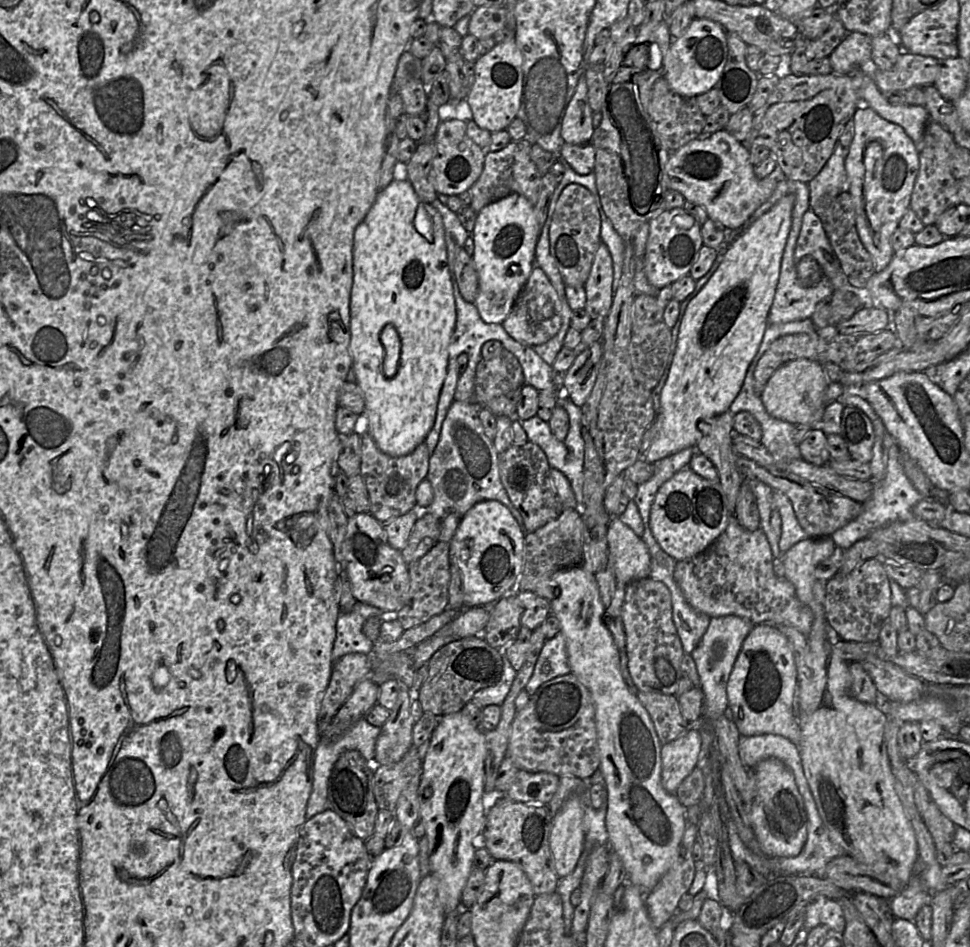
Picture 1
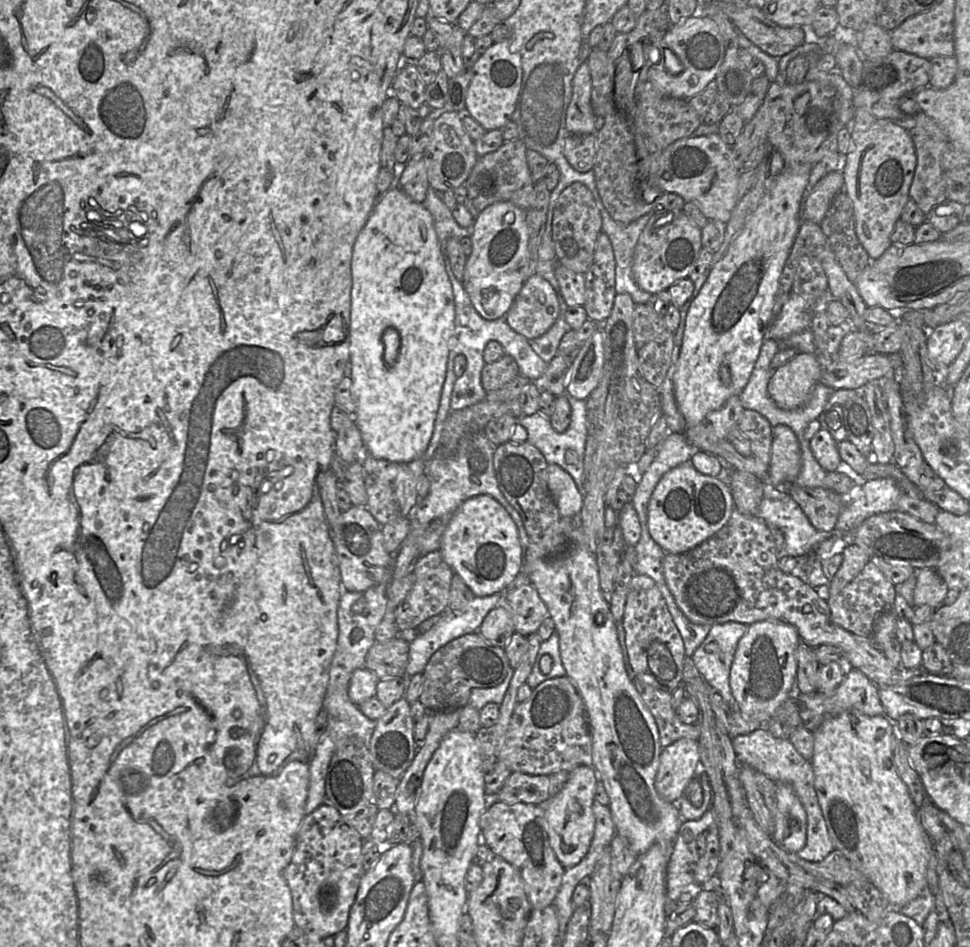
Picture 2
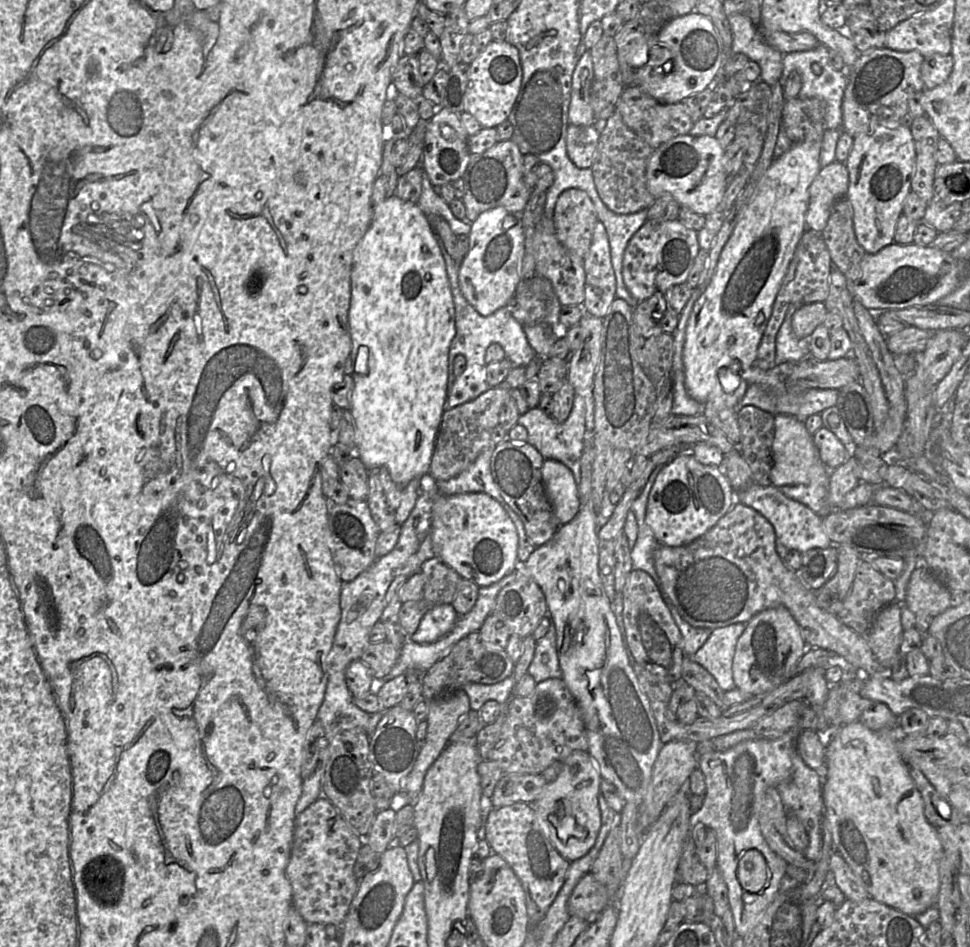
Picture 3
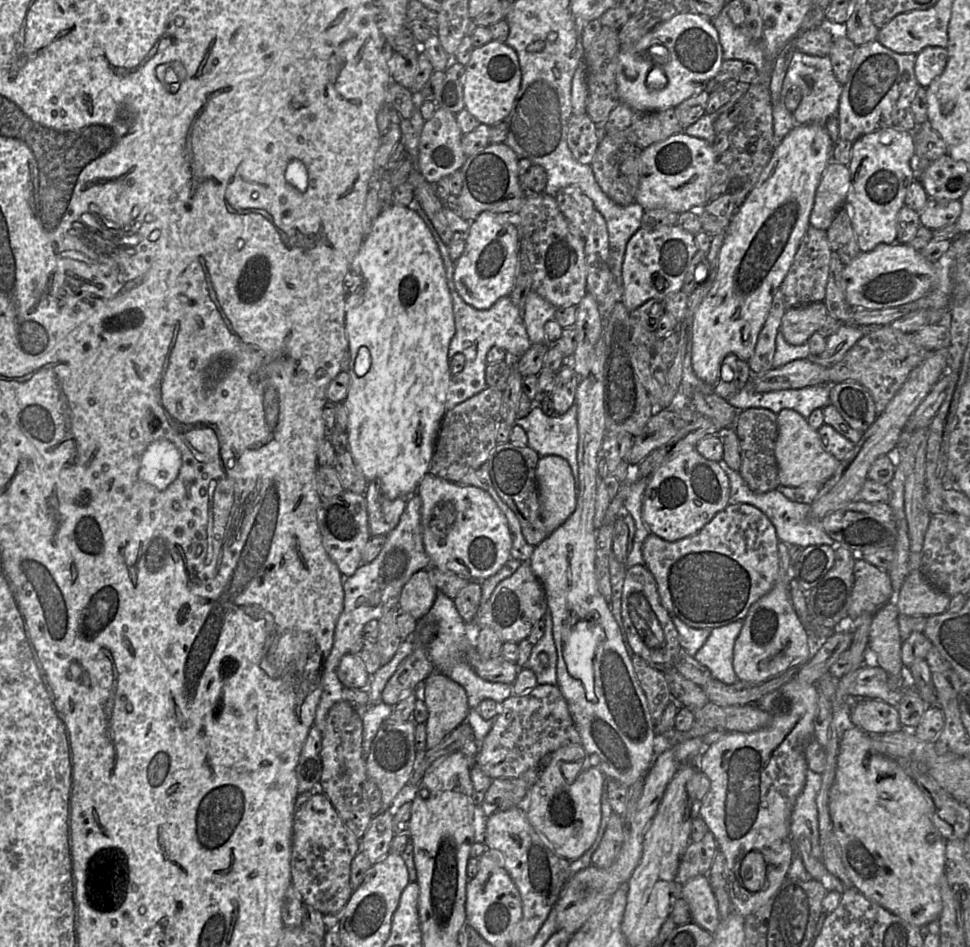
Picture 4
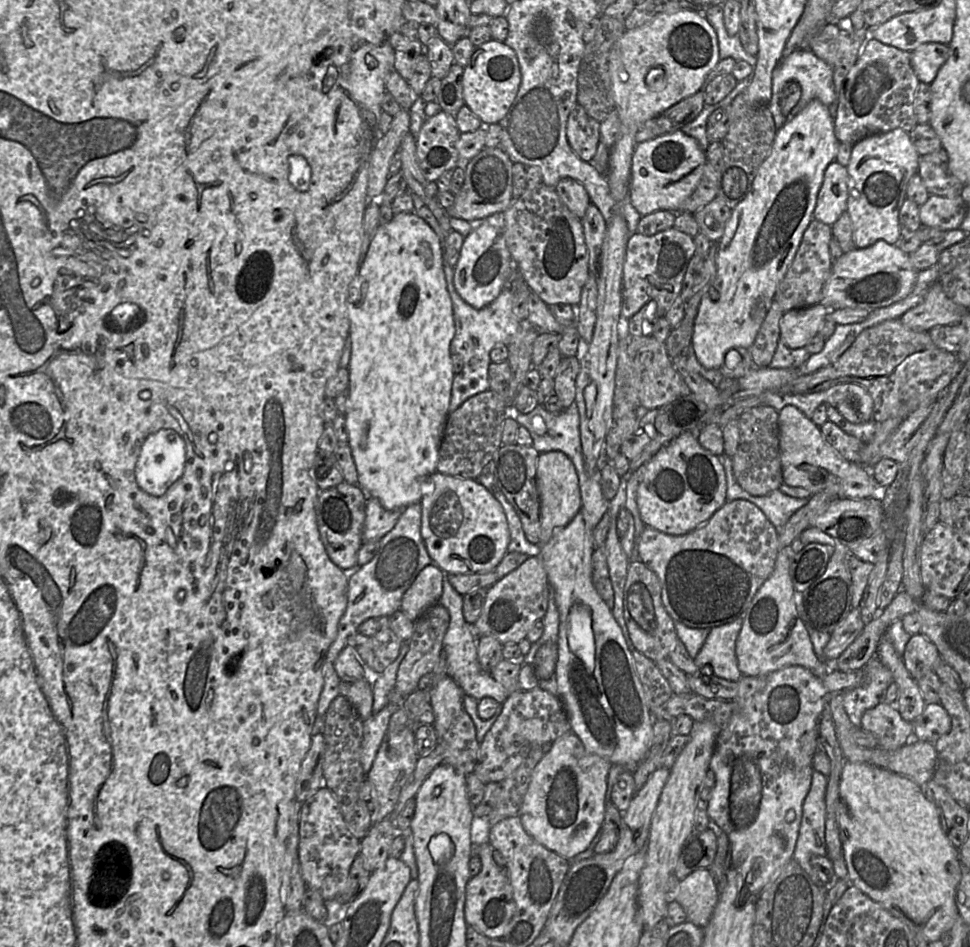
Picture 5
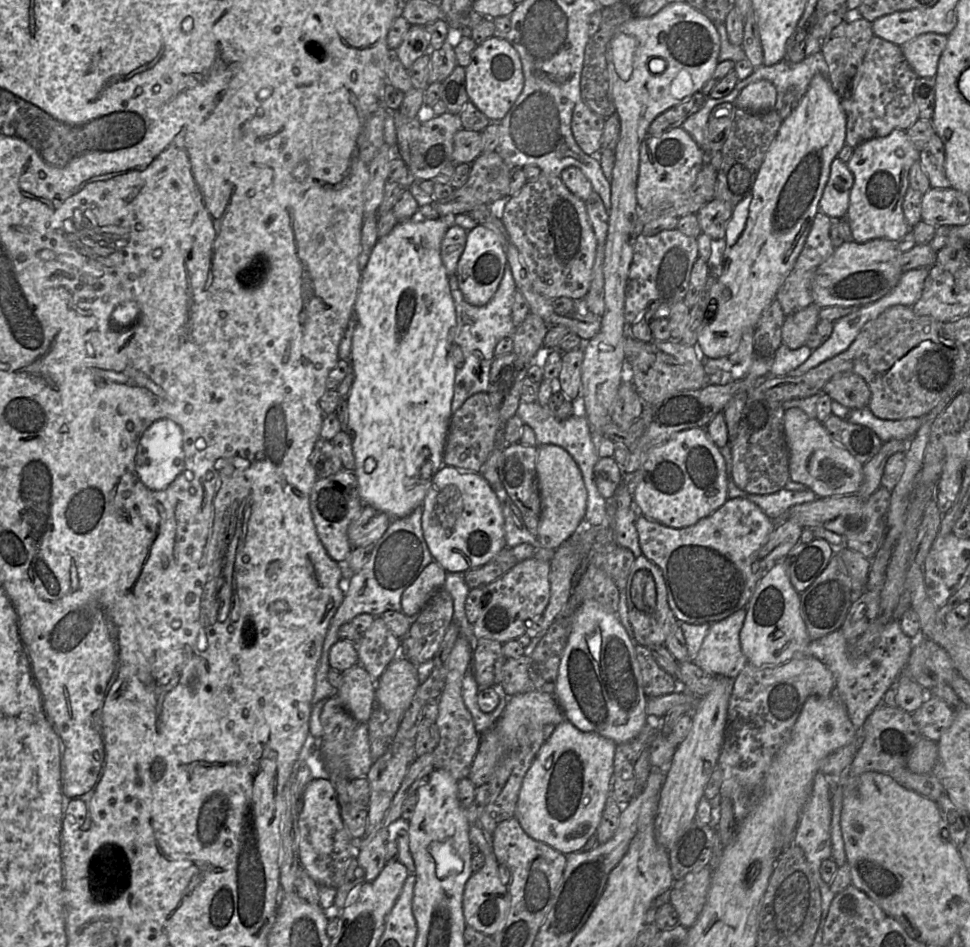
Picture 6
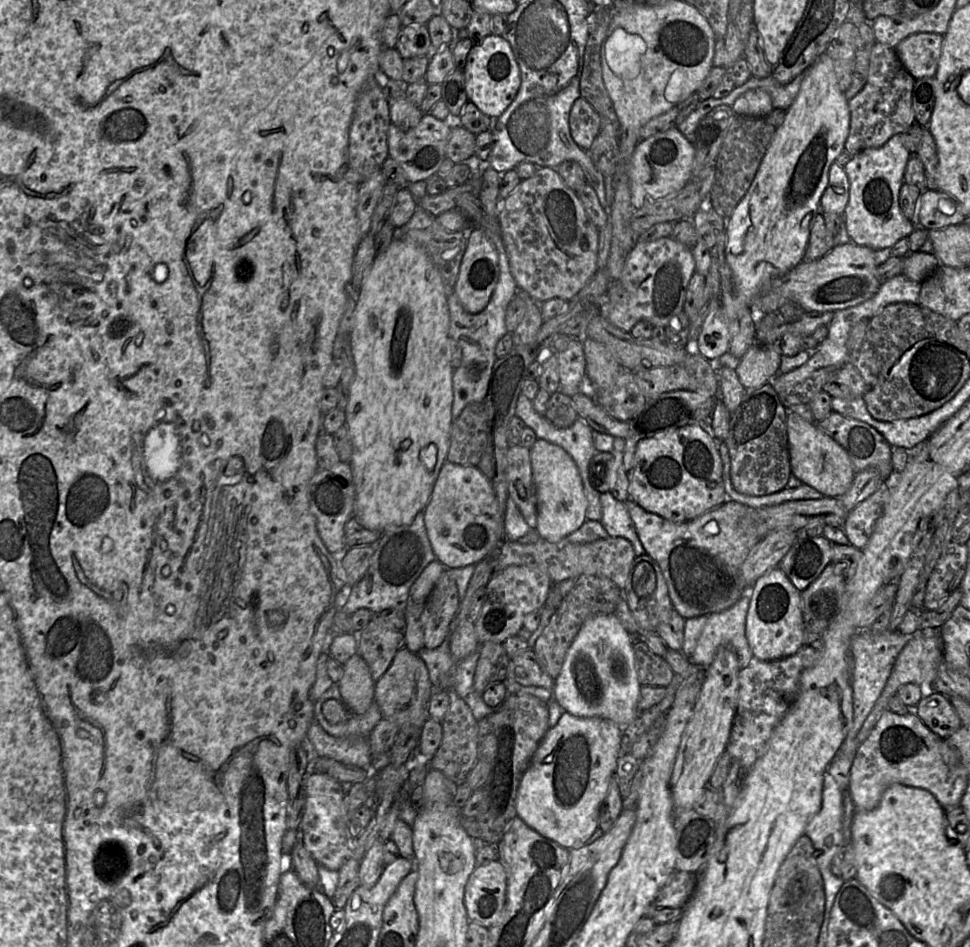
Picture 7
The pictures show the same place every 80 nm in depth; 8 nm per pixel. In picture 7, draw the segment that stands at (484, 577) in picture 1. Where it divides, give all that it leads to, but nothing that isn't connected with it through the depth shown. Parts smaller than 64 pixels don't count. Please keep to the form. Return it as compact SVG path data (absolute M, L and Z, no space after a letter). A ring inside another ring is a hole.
M445 461L423 512L432 550L445 568L476 565L506 541L498 501L486 477L476 466Z

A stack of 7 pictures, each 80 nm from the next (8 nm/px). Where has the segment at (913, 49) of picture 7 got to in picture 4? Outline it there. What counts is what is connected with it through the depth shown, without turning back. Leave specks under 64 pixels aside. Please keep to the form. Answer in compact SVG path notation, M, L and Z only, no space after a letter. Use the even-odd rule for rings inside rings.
M927 46L917 54L914 71L920 86L928 87L944 71L948 50L939 46Z

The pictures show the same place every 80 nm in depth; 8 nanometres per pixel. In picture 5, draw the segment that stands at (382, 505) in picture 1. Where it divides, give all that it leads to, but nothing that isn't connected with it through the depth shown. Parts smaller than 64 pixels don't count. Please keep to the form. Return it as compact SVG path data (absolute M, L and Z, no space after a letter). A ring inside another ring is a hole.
M368 497L362 531L363 543L380 541L395 526L401 511L385 509L378 499Z

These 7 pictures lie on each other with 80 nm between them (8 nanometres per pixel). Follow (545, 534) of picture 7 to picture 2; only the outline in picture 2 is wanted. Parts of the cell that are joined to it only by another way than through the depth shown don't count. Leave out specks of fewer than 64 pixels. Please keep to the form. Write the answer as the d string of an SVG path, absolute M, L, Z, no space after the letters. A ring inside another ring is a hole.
M548 464L547 482L561 517L576 519L584 497L571 475L557 464Z

